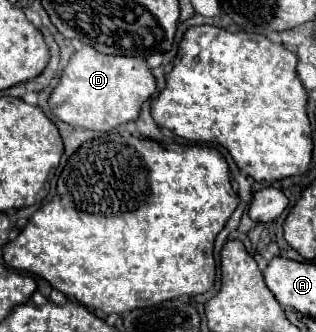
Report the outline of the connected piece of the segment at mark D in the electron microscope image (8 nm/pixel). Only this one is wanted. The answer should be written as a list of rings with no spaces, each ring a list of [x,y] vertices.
[[[83,46],[73,54],[63,70],[63,76],[49,98],[49,108],[53,116],[71,126],[109,132],[119,124],[137,120],[143,102],[151,98],[155,90],[157,82],[145,58],[107,56],[91,46]]]

